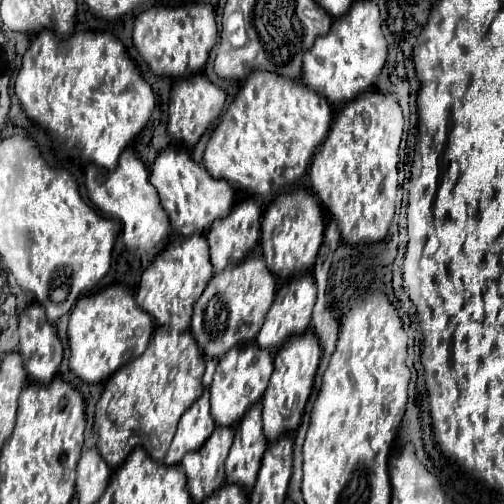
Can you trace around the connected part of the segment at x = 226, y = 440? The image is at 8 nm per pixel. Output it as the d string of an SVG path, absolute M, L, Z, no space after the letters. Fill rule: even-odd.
M217 425L203 449L187 453L181 465L187 473L187 489L195 503L201 503L209 493L223 485L223 463L233 443L233 427Z

